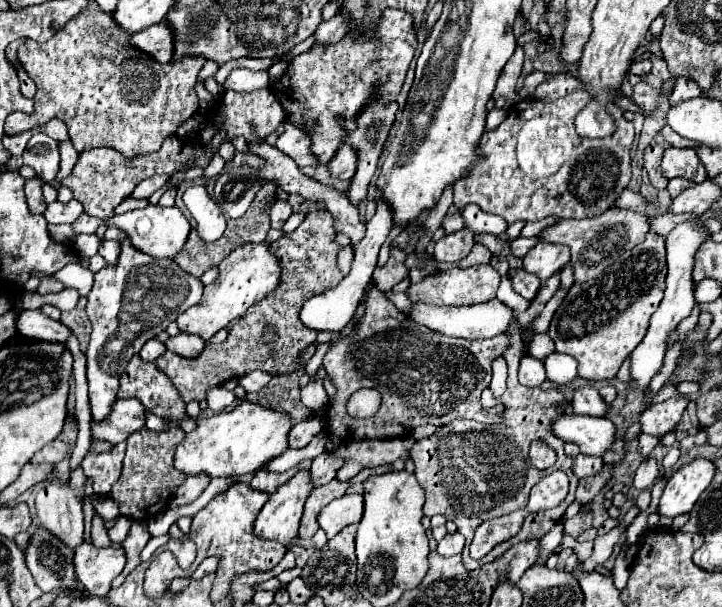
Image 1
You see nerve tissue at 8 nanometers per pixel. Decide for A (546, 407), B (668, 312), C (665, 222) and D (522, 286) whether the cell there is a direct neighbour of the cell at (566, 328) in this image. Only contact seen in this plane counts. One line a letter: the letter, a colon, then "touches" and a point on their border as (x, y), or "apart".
A: apart
B: touches (661, 299)
C: touches (657, 233)
D: apart

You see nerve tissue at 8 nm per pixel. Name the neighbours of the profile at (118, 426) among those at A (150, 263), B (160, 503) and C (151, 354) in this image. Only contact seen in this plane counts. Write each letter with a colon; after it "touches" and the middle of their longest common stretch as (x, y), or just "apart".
A: touches (108, 414)
B: touches (134, 432)
C: apart

